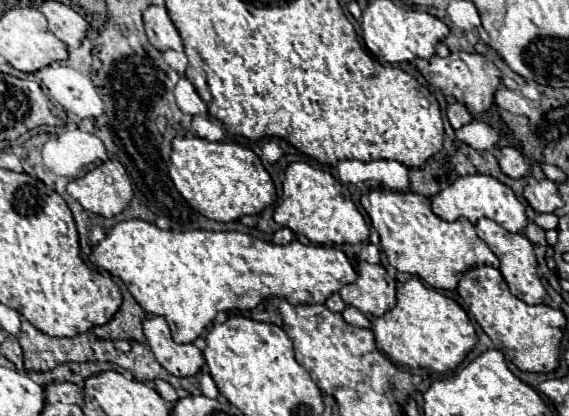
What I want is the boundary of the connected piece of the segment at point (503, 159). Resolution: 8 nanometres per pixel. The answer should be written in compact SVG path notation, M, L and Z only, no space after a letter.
M502 147L498 153L498 163L502 171L512 179L522 179L528 175L528 163L522 151L516 147Z

